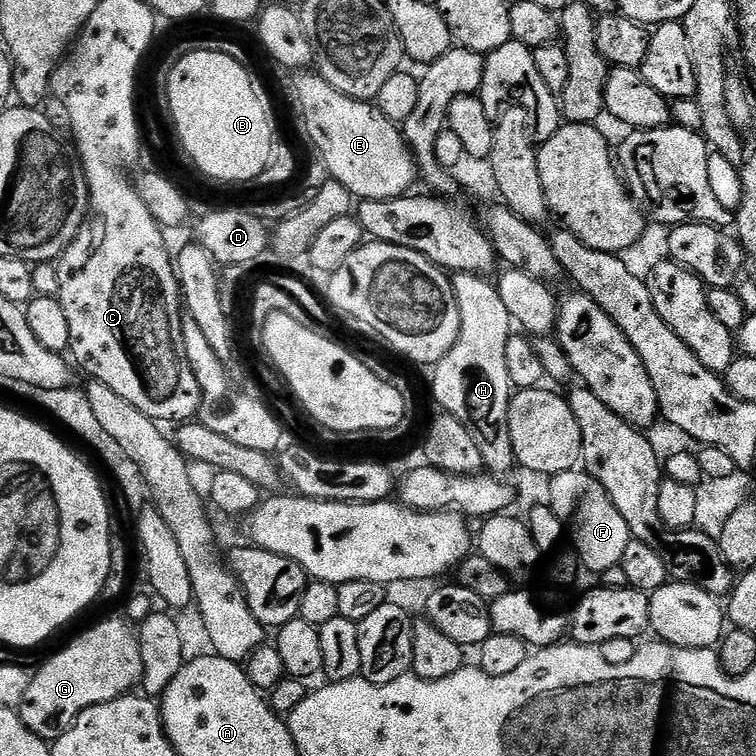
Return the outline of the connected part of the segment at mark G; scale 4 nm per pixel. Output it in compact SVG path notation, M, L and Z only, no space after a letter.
M104 620L76 636L40 669L35 669L30 690L19 706L20 717L34 734L46 741L57 740L72 721L90 706L127 696L144 679L142 650L137 629L128 620Z

